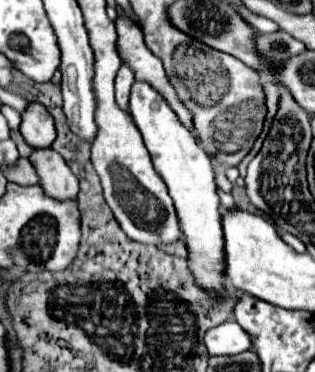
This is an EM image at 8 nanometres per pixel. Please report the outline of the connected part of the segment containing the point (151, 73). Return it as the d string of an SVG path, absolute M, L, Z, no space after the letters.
M116 19L118 29L118 55L128 65L138 81L148 81L168 101L170 109L180 117L182 125L192 129L192 113L178 101L176 91L168 83L162 61L146 47L140 27L130 19Z

